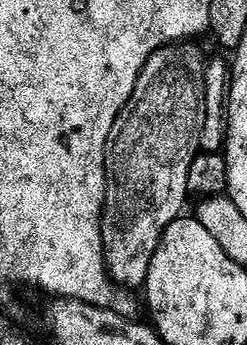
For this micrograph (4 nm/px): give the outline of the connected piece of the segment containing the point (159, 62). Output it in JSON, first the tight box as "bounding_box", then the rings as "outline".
{"bounding_box":[100,41,208,289],"outline":[[[181,41],[154,52],[150,61],[146,61],[146,65],[140,71],[138,85],[134,85],[134,93],[130,97],[130,101],[122,109],[122,113],[118,113],[118,121],[114,121],[114,129],[110,129],[108,152],[104,162],[108,166],[108,196],[104,202],[104,218],[100,220],[100,228],[102,229],[102,245],[104,246],[104,263],[108,266],[108,278],[121,289],[143,288],[147,284],[150,261],[154,261],[154,253],[158,249],[166,229],[185,214],[184,202],[190,199],[188,190],[190,165],[194,165],[194,157],[200,154],[202,150],[200,142],[204,139],[204,126],[208,123],[208,67],[204,64],[203,49],[195,47],[196,45],[192,41]]]}

